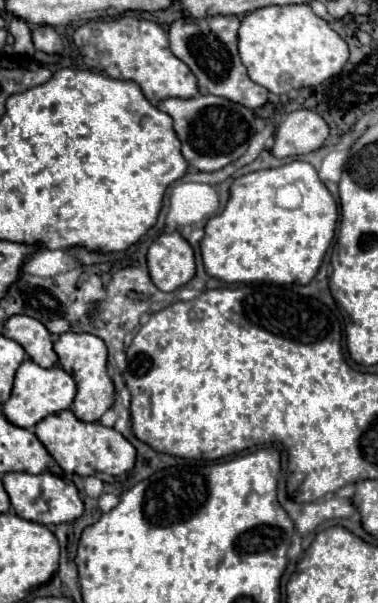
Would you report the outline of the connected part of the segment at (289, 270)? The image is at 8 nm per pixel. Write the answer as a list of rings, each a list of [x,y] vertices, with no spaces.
[[[289,162],[281,168],[249,172],[241,178],[235,178],[231,184],[231,198],[225,210],[213,216],[205,226],[205,236],[201,240],[201,252],[205,270],[209,276],[215,276],[223,282],[275,282],[275,284],[309,284],[323,256],[335,236],[337,224],[337,204],[319,180],[317,170],[309,162]]]

